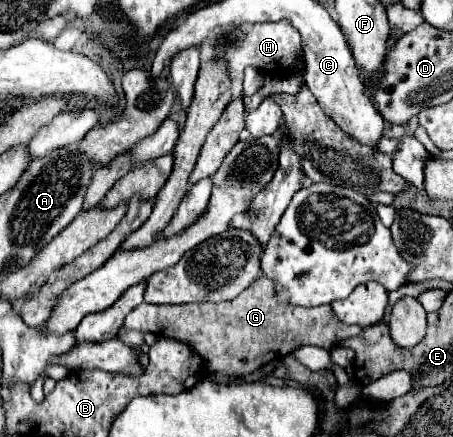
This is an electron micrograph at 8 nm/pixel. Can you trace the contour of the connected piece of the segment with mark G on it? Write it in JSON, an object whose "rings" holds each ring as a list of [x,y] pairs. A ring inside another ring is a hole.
{"rings":[[[258,276],[250,288],[230,302],[196,302],[180,306],[154,306],[142,302],[124,318],[124,330],[152,332],[162,338],[174,338],[190,344],[196,354],[204,358],[210,370],[226,376],[248,376],[260,366],[280,360],[300,346],[312,344],[318,348],[332,348],[332,344],[358,336],[360,326],[342,324],[330,306],[300,308],[280,304],[274,296],[272,280]]]}

